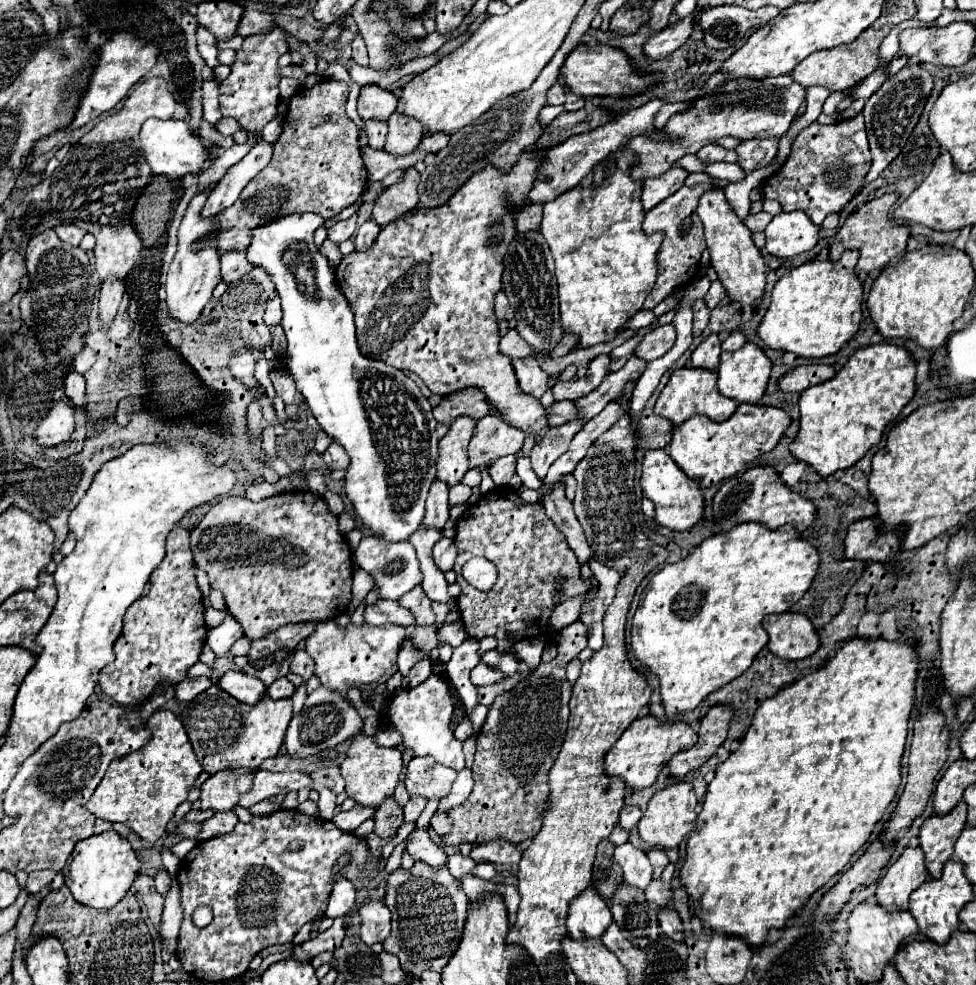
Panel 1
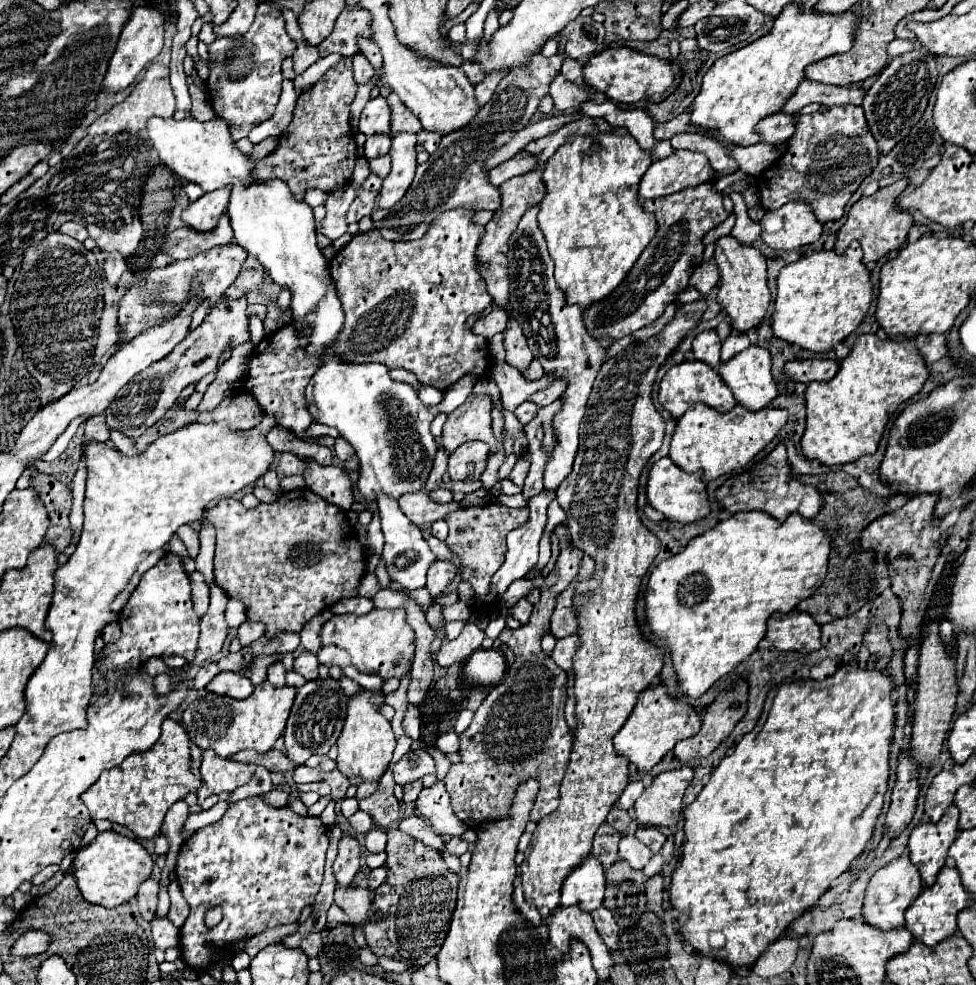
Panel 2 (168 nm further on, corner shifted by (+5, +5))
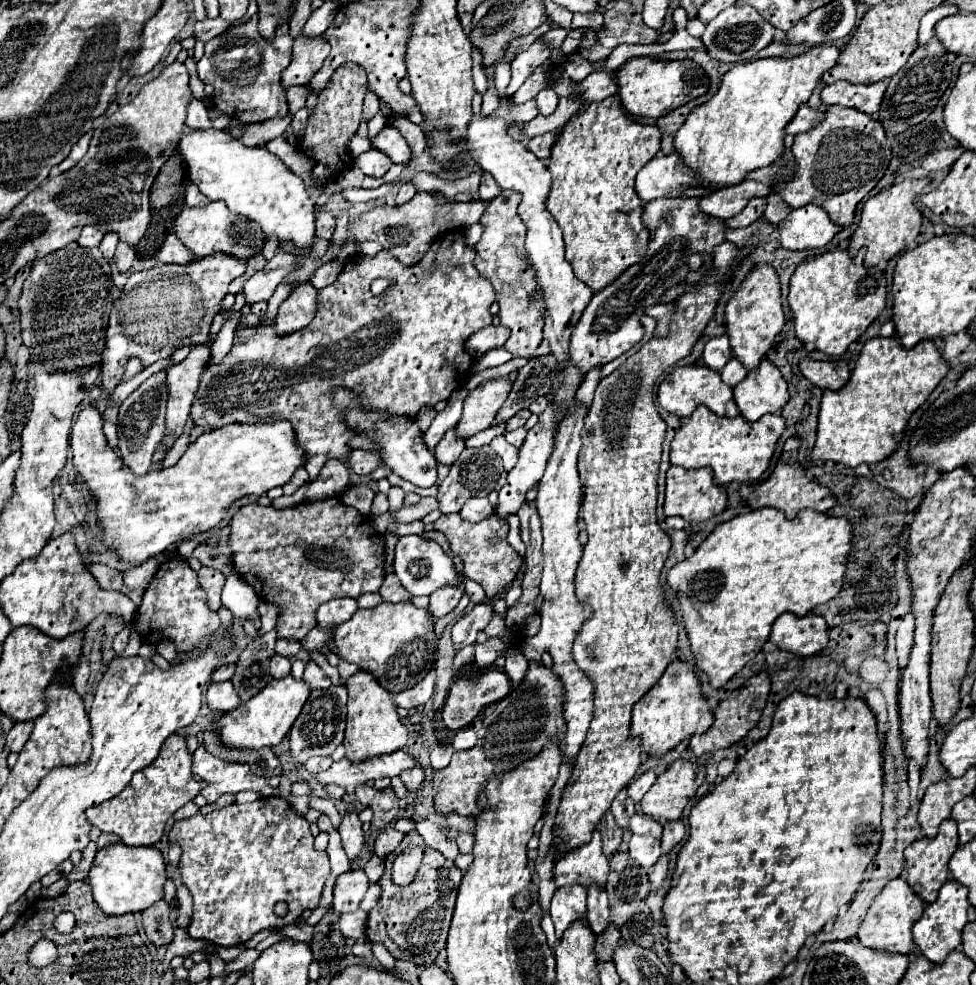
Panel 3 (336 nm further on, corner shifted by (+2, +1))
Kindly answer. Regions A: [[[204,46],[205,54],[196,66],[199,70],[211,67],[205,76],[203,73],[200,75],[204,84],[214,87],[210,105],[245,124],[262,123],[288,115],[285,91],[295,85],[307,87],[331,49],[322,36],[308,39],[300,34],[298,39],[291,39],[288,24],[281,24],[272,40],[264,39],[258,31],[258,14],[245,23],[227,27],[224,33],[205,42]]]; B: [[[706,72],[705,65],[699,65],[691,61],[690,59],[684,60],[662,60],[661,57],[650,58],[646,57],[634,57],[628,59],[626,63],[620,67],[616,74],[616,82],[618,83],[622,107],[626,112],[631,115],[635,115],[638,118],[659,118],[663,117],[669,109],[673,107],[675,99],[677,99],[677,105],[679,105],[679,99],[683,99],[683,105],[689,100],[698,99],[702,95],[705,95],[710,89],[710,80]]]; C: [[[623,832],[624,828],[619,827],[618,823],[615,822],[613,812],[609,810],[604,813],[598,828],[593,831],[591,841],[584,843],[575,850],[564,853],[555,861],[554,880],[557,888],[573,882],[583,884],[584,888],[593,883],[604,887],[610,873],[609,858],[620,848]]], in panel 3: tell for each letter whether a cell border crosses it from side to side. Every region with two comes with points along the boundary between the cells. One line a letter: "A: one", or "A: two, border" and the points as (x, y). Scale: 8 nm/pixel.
A: two, border (294, 40), (291, 45), (290, 60), (280, 75), (280, 85), (285, 90)
B: one
C: two, border (598, 827), (601, 837), (601, 850), (608, 858)

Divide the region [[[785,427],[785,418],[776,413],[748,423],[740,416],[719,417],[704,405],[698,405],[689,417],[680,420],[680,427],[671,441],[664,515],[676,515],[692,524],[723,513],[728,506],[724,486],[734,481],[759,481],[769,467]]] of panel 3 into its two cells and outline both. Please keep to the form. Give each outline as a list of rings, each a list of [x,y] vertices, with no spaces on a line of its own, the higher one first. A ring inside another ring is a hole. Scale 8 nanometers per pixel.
[[[698,405],[695,411],[687,418],[680,420],[680,427],[671,441],[670,462],[671,466],[683,469],[699,469],[711,467],[715,484],[726,486],[729,483],[754,483],[767,471],[771,457],[775,453],[775,446],[785,430],[786,422],[782,415],[776,413],[764,415],[755,423],[748,423],[743,417],[719,417],[704,405]]]
[[[670,466],[666,472],[667,488],[664,501],[664,515],[682,517],[692,524],[705,521],[723,513],[727,509],[727,493],[724,486],[715,484],[711,467],[683,469]]]

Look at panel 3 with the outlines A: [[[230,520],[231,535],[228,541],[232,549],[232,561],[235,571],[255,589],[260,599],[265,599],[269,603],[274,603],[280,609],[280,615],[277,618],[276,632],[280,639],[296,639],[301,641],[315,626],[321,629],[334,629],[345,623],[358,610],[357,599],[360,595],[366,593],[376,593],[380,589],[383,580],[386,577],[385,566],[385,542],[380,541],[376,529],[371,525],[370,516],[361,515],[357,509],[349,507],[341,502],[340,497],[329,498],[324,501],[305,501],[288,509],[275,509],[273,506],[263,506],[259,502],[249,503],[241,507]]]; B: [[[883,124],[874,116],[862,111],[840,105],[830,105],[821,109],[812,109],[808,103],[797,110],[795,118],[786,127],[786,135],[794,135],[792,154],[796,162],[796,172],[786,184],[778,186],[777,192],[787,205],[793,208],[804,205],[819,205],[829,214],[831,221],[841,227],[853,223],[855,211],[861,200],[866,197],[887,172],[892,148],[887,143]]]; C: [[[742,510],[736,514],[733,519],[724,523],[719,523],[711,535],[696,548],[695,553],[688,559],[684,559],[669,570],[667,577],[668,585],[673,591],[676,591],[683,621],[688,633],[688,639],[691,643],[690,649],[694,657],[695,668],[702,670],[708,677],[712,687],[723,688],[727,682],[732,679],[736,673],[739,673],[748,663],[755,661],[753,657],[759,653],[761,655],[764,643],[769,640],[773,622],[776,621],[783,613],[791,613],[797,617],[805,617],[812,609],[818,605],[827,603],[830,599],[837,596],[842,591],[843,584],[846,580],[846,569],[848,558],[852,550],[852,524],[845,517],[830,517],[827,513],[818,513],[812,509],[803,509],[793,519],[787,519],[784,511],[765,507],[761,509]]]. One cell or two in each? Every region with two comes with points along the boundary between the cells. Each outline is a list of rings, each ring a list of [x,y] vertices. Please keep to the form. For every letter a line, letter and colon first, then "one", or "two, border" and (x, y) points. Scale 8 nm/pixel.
A: two, border (356, 600), (348, 596), (342, 596), (323, 602), (314, 613), (316, 625)
B: two, border (826, 107), (824, 119), (795, 136)
C: one

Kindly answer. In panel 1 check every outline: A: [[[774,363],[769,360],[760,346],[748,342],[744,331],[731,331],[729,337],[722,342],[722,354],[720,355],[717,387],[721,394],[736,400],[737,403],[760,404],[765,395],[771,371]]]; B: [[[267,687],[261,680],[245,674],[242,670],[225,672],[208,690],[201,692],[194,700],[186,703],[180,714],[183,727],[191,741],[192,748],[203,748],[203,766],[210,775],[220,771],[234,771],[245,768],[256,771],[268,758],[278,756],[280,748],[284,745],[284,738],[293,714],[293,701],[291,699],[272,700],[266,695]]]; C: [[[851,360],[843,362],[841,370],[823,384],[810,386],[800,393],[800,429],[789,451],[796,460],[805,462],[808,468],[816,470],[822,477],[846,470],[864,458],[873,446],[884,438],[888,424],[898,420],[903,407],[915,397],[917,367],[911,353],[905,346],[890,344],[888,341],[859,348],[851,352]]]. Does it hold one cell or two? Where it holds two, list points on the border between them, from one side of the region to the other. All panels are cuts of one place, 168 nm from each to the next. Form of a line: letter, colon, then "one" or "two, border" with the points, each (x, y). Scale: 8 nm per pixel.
A: two, border (747, 342), (734, 351), (722, 351)
B: two, border (218, 684), (230, 695), (251, 705), (265, 695)
C: one

